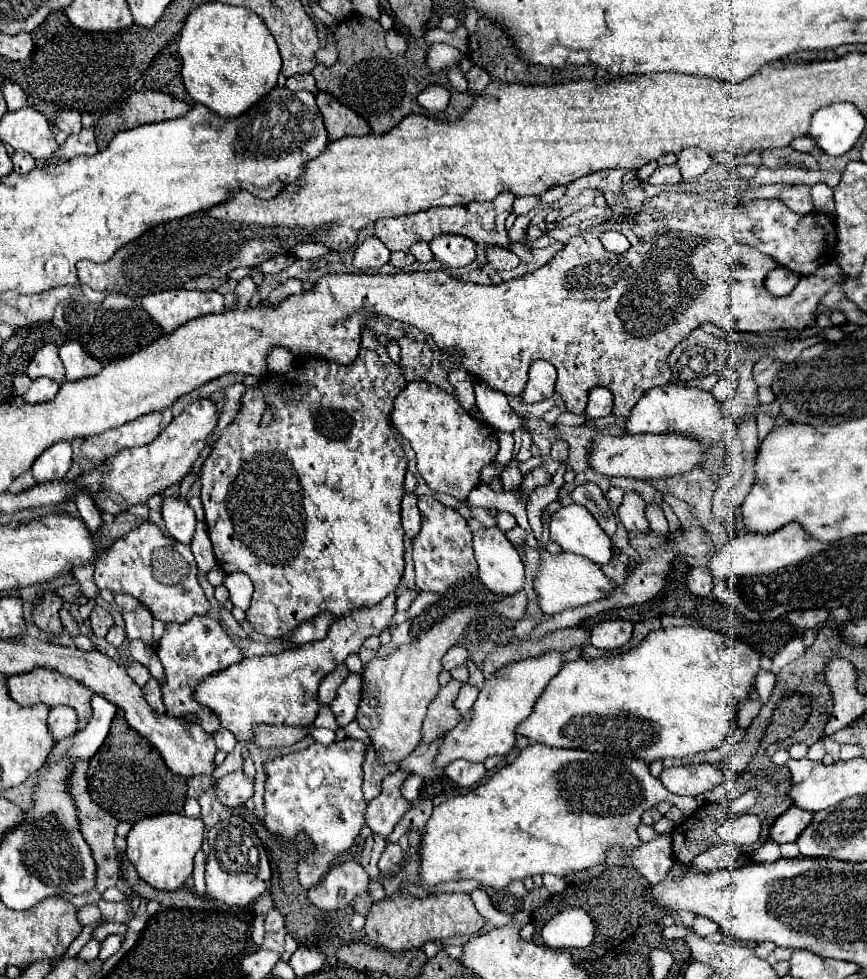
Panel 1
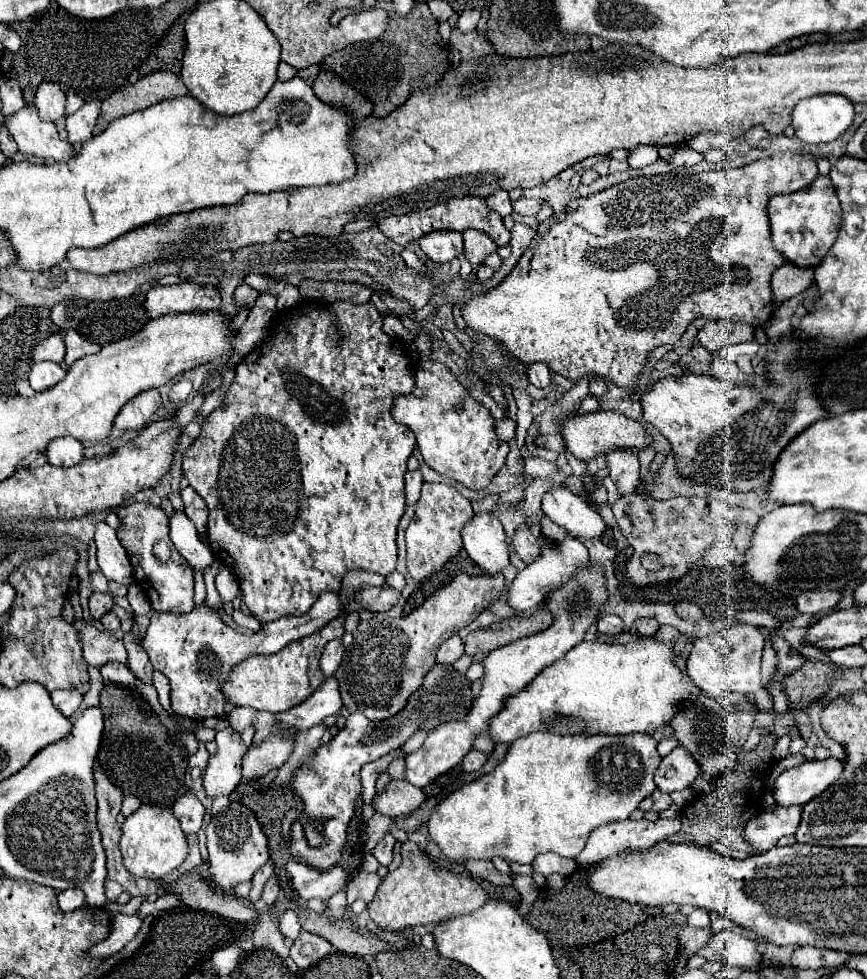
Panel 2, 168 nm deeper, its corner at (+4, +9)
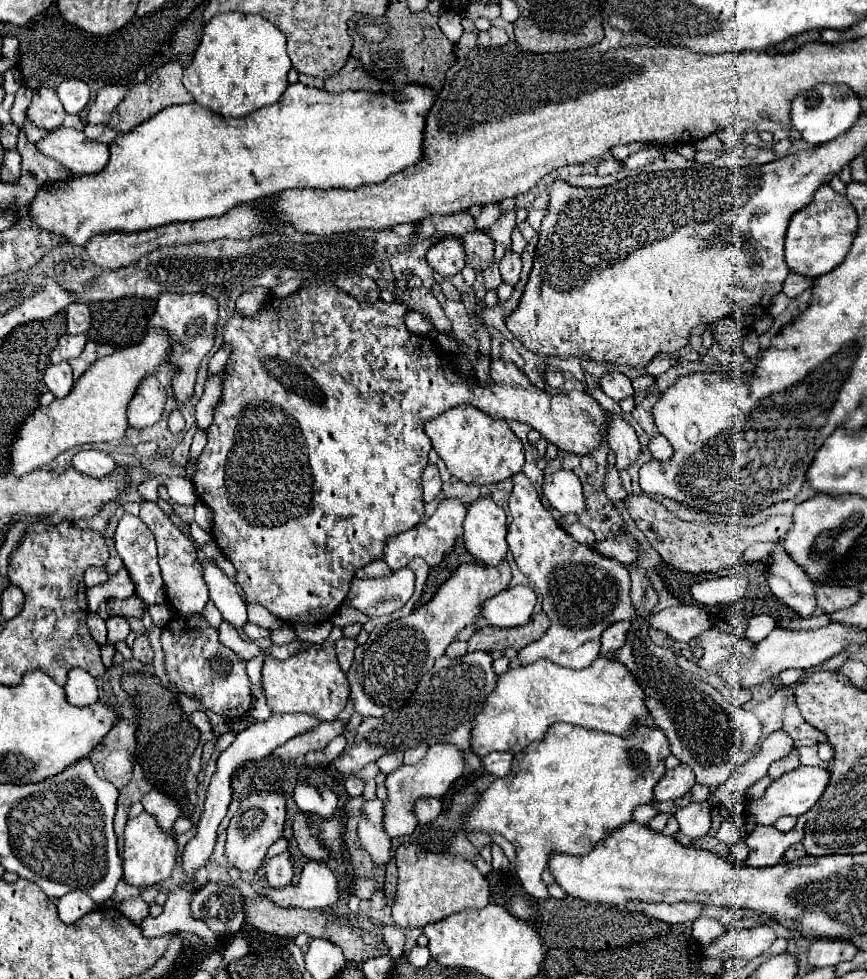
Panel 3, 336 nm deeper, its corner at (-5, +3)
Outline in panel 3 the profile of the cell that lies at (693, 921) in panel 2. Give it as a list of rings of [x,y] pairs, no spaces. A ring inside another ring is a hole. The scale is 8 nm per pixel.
[[[698,918],[692,926],[692,938],[698,940],[702,946],[708,946],[712,940],[716,940],[718,936],[724,934],[724,926],[718,920],[710,920],[710,918]]]

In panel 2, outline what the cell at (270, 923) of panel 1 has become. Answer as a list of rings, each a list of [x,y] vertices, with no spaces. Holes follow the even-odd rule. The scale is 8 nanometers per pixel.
[[[269,878],[269,882],[265,884],[265,890],[263,890],[263,902],[267,906],[273,906],[277,902],[277,894],[279,894],[279,882],[277,878]]]

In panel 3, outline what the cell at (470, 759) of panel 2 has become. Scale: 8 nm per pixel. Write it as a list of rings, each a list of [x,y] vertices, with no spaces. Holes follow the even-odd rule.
[[[492,752],[488,756],[484,756],[484,768],[496,776],[496,778],[502,778],[510,772],[510,764],[512,764],[512,758],[514,754],[512,752]]]

